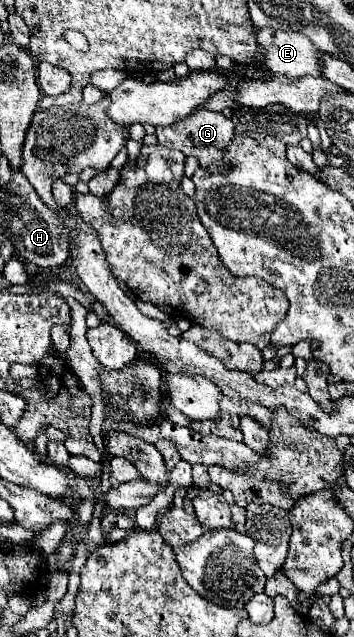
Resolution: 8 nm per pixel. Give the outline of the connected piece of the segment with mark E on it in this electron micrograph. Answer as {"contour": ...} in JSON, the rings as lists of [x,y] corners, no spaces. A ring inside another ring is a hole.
{"contour":[[[273,29],[257,31],[257,43],[267,53],[265,65],[289,79],[315,77],[319,71],[319,49],[303,33],[285,33]]]}

